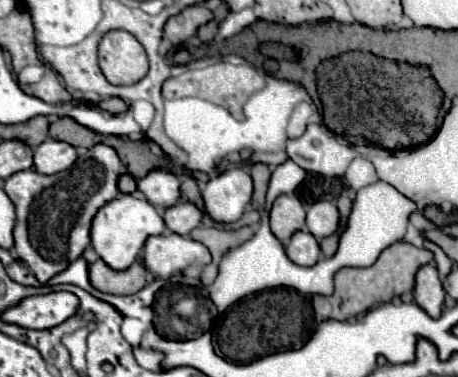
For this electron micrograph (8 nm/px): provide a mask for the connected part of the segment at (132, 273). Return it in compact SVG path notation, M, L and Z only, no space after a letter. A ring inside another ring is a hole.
M98 259L88 267L88 275L90 285L94 289L114 295L134 295L146 285L146 269L140 259L134 261L132 267L124 271L112 271L102 259Z

